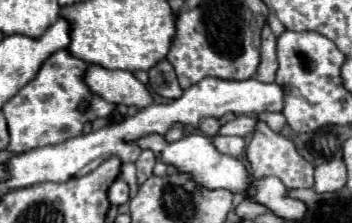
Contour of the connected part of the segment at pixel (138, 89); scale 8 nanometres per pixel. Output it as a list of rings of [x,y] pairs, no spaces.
[[[90,66],[86,72],[86,84],[94,94],[102,96],[112,104],[136,106],[140,110],[154,102],[148,88],[142,82],[138,82],[132,72],[126,70]]]

